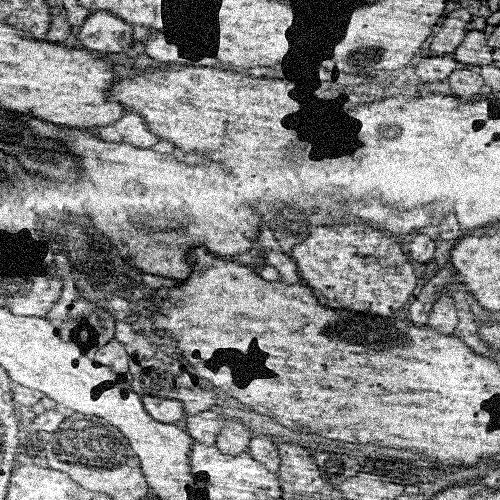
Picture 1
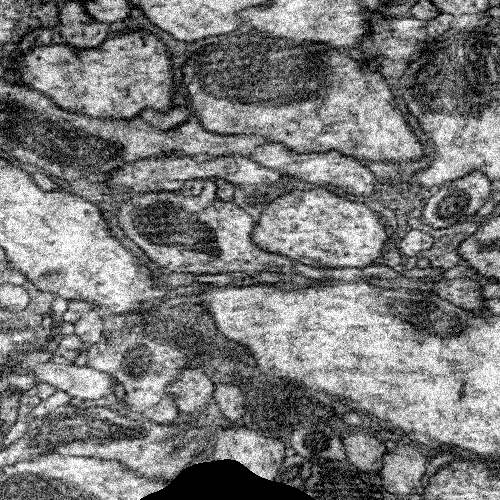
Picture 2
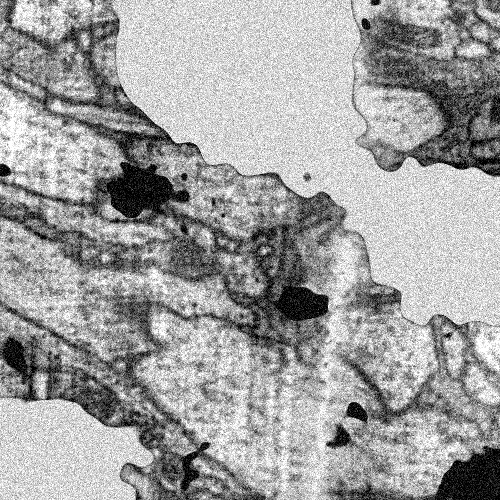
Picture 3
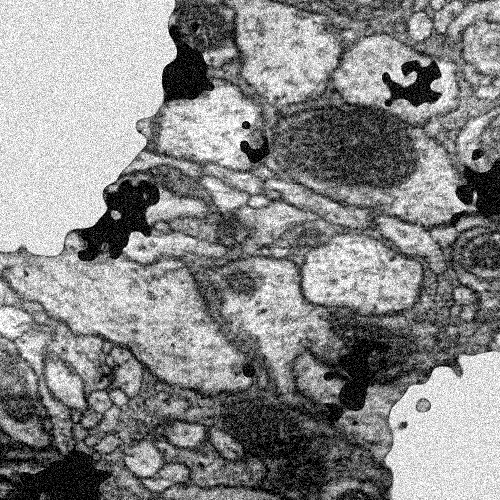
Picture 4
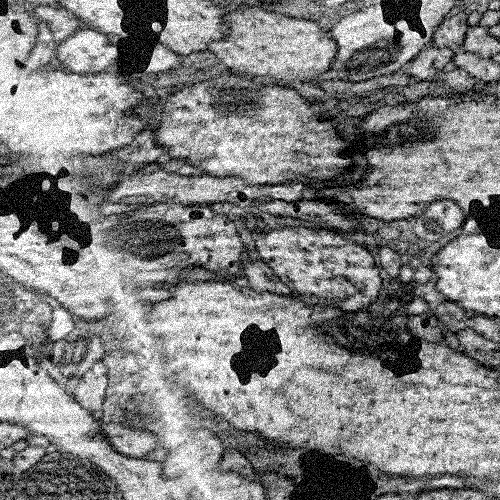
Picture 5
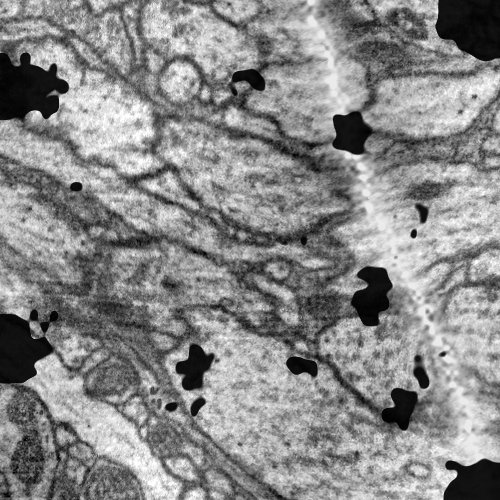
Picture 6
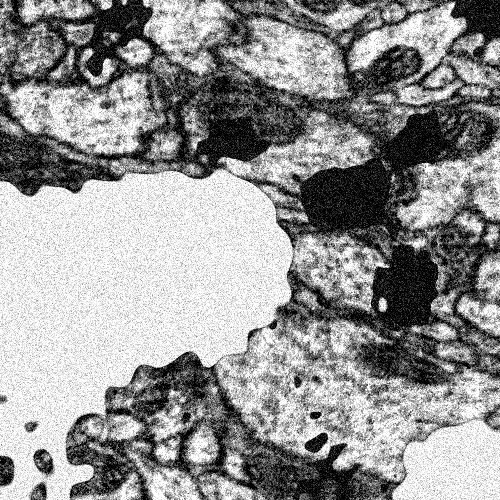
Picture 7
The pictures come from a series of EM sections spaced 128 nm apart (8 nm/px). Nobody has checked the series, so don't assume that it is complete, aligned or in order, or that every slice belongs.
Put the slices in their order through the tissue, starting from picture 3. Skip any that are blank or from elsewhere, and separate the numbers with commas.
3, 6, 1, 5, 7, 2, 4

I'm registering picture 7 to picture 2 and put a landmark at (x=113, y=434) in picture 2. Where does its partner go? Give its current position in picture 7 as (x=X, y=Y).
(x=118, y=474)

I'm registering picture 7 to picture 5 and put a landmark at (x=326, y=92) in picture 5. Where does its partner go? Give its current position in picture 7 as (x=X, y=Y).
(x=337, y=108)

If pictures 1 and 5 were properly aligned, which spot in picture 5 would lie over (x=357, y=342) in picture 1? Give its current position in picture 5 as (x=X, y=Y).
(x=333, y=344)

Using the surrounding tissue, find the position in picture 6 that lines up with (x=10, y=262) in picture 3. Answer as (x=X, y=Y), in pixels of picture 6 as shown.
(x=35, y=225)

